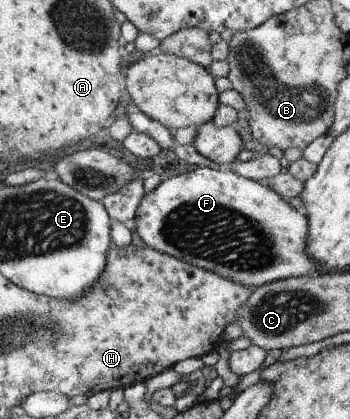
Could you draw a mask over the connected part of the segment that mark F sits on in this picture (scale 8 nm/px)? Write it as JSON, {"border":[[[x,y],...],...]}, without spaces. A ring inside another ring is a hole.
{"border":[[[198,167],[190,173],[162,181],[141,198],[134,222],[136,233],[157,253],[204,269],[244,288],[258,288],[274,281],[322,274],[321,263],[307,252],[308,219],[301,209],[290,207],[273,190],[235,175],[229,168],[213,171]]]}

